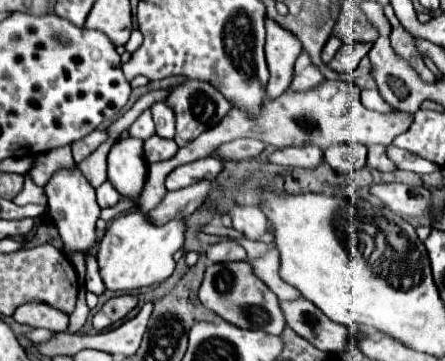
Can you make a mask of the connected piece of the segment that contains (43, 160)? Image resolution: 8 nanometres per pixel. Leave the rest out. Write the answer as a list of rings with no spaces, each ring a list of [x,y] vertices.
[[[50,150],[48,154],[34,156],[34,166],[28,174],[30,174],[30,178],[34,178],[34,182],[38,186],[46,186],[48,178],[56,170],[60,170],[60,166],[72,166],[72,164],[74,164],[72,154],[54,154],[54,150]]]

